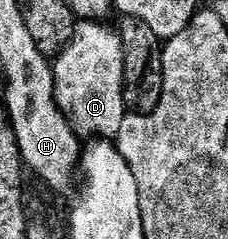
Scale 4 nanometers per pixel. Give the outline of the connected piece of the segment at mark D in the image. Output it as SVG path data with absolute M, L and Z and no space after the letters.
M101 21L78 22L71 41L52 64L57 106L82 136L112 140L123 125L125 105L125 54L120 34Z

